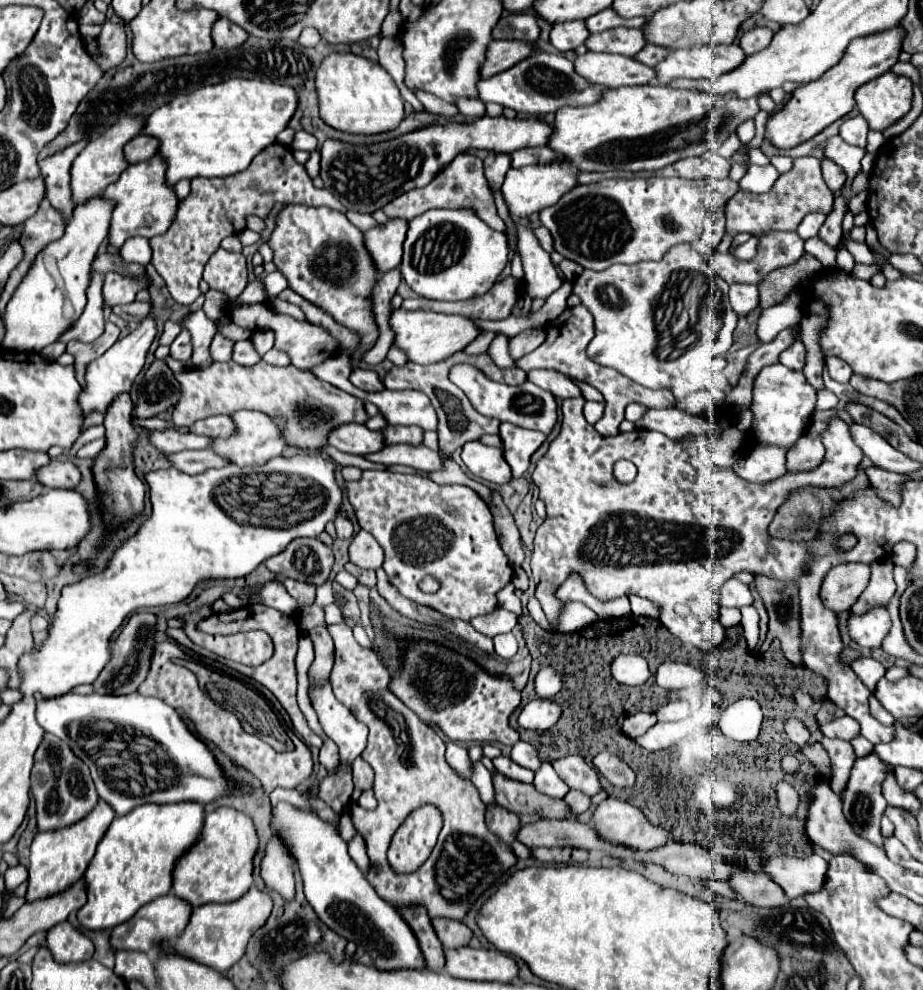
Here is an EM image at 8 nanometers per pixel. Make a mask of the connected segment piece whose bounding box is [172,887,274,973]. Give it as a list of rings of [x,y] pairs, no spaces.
[[[250,887],[246,895],[230,903],[200,905],[192,911],[186,931],[172,943],[172,951],[224,973],[244,955],[248,939],[266,923],[272,913],[272,905],[272,897],[256,887]]]

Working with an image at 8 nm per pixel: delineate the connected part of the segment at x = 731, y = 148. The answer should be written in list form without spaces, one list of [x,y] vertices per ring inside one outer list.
[[[732,135],[730,139],[726,139],[726,143],[722,143],[722,147],[718,149],[718,155],[722,155],[724,159],[730,159],[738,149],[742,147],[742,143],[740,143],[740,139],[736,137],[736,135]]]

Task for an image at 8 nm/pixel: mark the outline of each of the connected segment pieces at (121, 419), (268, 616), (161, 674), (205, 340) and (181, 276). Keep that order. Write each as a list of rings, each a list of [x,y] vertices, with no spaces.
[[[120,393],[114,397],[114,403],[110,403],[110,407],[104,413],[106,449],[94,461],[94,479],[100,491],[104,517],[108,523],[114,525],[120,525],[122,521],[140,515],[144,505],[144,495],[146,495],[146,487],[136,477],[132,465],[132,445],[138,439],[138,431],[132,427],[132,409],[134,405],[128,393]]]
[[[252,605],[248,609],[240,609],[240,611],[230,611],[230,613],[212,613],[208,619],[206,619],[206,633],[220,633],[220,635],[230,635],[230,633],[238,633],[238,631],[250,631],[250,629],[262,629],[270,635],[272,643],[274,643],[274,655],[262,663],[260,667],[246,667],[246,665],[240,665],[240,663],[234,663],[234,661],[226,661],[226,659],[220,659],[224,665],[240,671],[242,675],[246,677],[252,677],[254,681],[262,683],[264,687],[268,687],[276,699],[280,701],[280,705],[288,711],[292,725],[294,725],[294,731],[298,735],[302,735],[308,743],[306,745],[324,745],[322,737],[318,737],[308,725],[306,725],[306,719],[296,703],[296,665],[294,665],[294,657],[296,657],[296,649],[298,649],[298,637],[300,637],[300,631],[296,627],[296,619],[294,617],[286,617],[282,613],[278,613],[276,609],[270,609],[270,607],[264,607],[264,605]]]
[[[174,641],[158,643],[158,647],[154,651],[150,673],[148,673],[146,681],[142,683],[142,687],[138,689],[140,695],[150,695],[150,697],[162,699],[164,703],[172,705],[174,709],[182,709],[186,713],[186,717],[190,717],[194,721],[194,725],[202,737],[210,739],[228,757],[238,761],[238,765],[246,767],[248,771],[252,771],[260,779],[266,795],[270,795],[268,791],[272,791],[276,787],[294,789],[294,787],[298,787],[298,783],[306,783],[306,779],[312,773],[312,755],[310,755],[310,749],[292,731],[288,731],[288,737],[294,743],[294,751],[274,751],[260,737],[246,733],[240,725],[240,719],[232,711],[222,709],[206,693],[202,693],[198,681],[196,681],[196,675],[186,667],[178,667],[172,661],[174,657],[182,657],[178,643],[174,643]]]
[[[200,309],[186,317],[185,328],[188,329],[188,333],[192,337],[192,359],[190,359],[190,363],[194,367],[208,367],[212,363],[208,347],[212,341],[212,333],[216,333],[214,323]]]
[[[274,143],[274,145],[266,147],[258,157],[252,159],[250,167],[246,171],[238,173],[238,175],[230,175],[230,177],[222,177],[222,179],[206,179],[206,177],[194,179],[194,189],[184,201],[180,201],[176,219],[170,225],[170,229],[164,235],[158,235],[158,237],[150,239],[152,265],[164,277],[172,299],[180,305],[194,303],[200,297],[198,283],[202,279],[204,265],[214,255],[214,251],[220,247],[220,241],[228,235],[238,235],[240,231],[244,231],[246,229],[246,217],[250,217],[250,215],[266,219],[276,203],[280,203],[280,205],[310,205],[310,207],[326,205],[326,207],[332,207],[336,211],[346,213],[346,207],[342,207],[342,203],[328,189],[316,189],[314,187],[314,183],[312,183],[310,175],[306,173],[304,165],[300,165],[294,159],[292,149],[286,147],[286,145],[280,145],[280,143]]]

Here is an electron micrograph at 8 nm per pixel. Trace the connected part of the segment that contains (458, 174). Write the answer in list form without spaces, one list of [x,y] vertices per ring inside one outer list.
[[[460,153],[426,187],[418,187],[418,189],[412,189],[408,193],[396,197],[388,205],[384,205],[382,211],[388,217],[402,217],[402,219],[410,221],[416,215],[424,213],[424,211],[430,211],[430,209],[454,209],[454,207],[470,207],[470,209],[474,209],[478,213],[478,217],[484,223],[488,223],[496,231],[506,231],[506,225],[504,225],[504,221],[500,219],[500,215],[496,211],[492,189],[490,189],[486,177],[484,177],[482,159],[476,157],[476,155],[470,155],[470,153]]]

